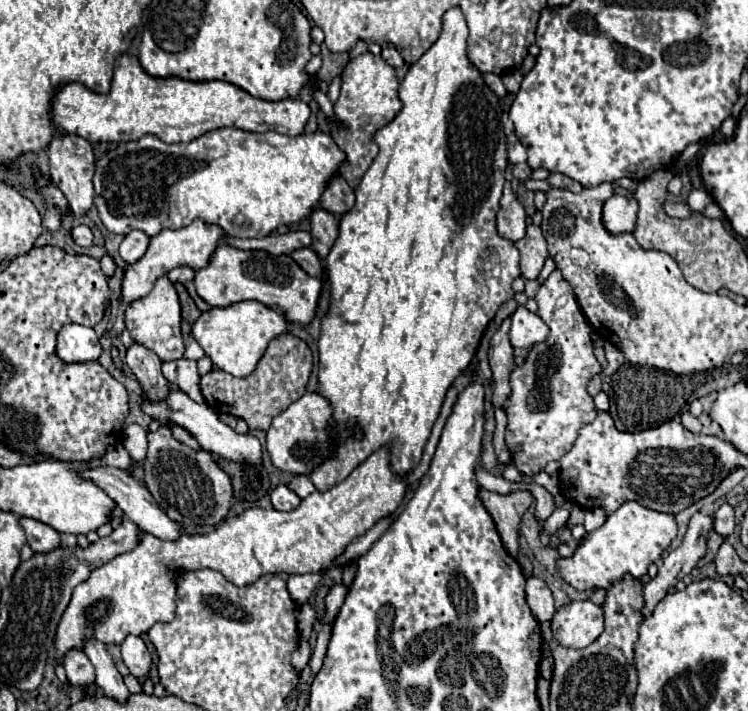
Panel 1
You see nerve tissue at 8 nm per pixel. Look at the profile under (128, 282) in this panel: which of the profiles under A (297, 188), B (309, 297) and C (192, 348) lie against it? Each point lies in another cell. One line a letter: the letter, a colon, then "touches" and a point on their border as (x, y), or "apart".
A: touches (177, 228)
B: touches (209, 257)
C: apart

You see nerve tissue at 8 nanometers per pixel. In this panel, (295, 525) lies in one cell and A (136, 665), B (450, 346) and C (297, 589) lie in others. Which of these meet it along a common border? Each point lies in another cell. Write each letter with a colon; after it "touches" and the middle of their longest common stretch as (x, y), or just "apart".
A: touches (128, 634)
B: touches (362, 462)
C: touches (305, 573)

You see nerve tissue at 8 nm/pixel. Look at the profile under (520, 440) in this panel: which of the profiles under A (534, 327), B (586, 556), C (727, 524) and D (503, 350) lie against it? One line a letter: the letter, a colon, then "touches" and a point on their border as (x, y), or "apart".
A: touches (548, 329)
B: apart
C: apart
D: touches (510, 386)

